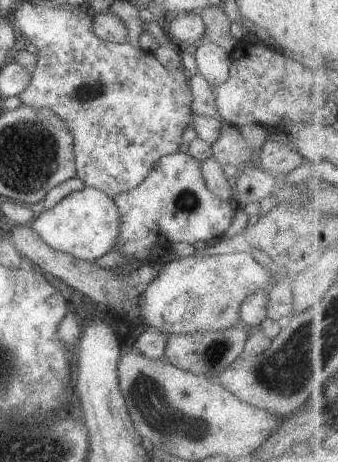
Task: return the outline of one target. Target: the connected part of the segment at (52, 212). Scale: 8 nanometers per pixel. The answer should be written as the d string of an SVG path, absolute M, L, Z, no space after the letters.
M86 185L81 190L69 193L50 209L38 208L30 226L52 249L91 262L112 250L118 237L120 219L112 198L100 189Z

